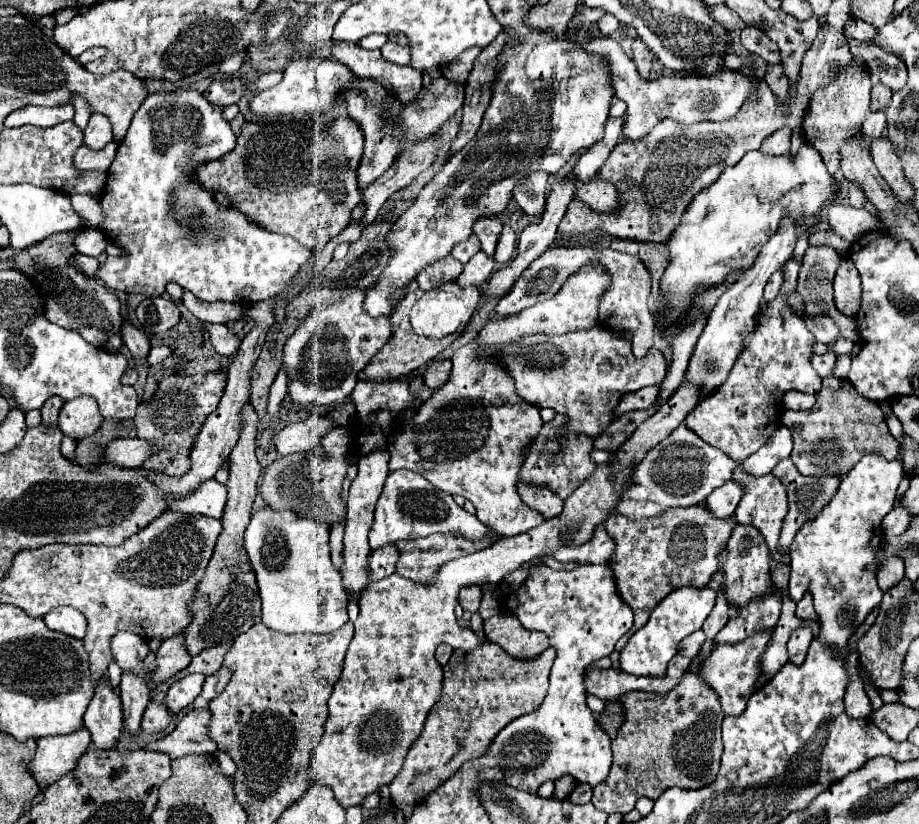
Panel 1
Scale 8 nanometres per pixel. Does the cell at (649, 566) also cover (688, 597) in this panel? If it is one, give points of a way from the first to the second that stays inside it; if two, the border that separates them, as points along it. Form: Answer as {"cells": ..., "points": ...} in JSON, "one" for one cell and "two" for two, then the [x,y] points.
{"cells":"two","points":[[650,617],[654,608],[657,608],[657,605],[663,599],[666,599],[666,596],[670,595],[670,592],[683,587],[705,588],[712,586]]}

